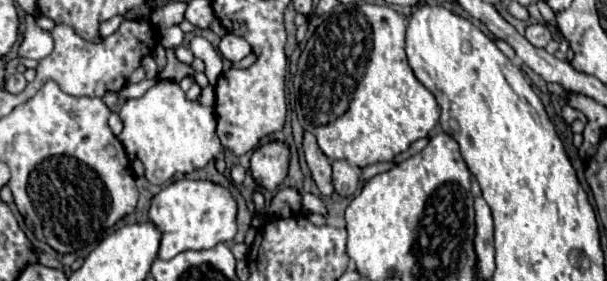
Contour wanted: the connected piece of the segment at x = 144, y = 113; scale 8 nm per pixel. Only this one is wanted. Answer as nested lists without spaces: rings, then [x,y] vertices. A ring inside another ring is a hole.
[[[158,80],[144,96],[126,100],[120,108],[120,118],[124,128],[118,138],[128,154],[142,160],[146,178],[152,184],[164,184],[174,174],[188,174],[204,168],[222,150],[216,136],[214,110],[200,102],[186,100],[182,88],[170,80]]]

